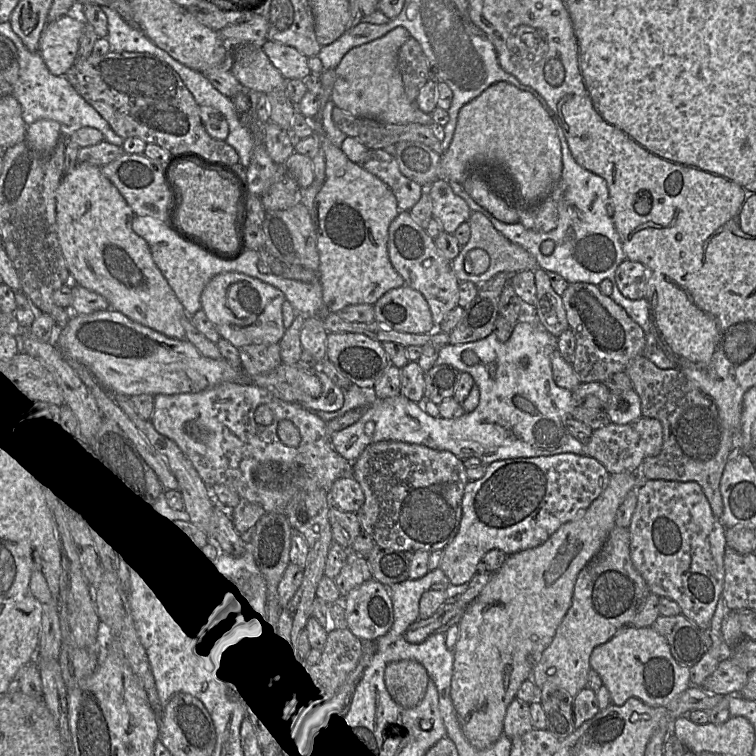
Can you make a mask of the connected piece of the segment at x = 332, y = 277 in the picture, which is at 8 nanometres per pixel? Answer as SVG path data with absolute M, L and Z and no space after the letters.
M324 130L320 147L325 156L325 181L312 208L312 222L319 253L319 280L325 310L338 313L350 305L374 305L386 292L405 285L402 276L392 266L388 255L388 230L399 214L397 199L380 178L352 162L345 153L330 142Z

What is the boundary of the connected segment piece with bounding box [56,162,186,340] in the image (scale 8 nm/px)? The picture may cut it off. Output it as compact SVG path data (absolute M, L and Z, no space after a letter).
M78 163L72 172L63 177L56 191L56 232L70 273L70 281L100 294L107 300L110 309L130 320L166 337L184 340L186 312L155 265L148 244L132 230L131 222L134 216L117 188L102 173L101 167Z

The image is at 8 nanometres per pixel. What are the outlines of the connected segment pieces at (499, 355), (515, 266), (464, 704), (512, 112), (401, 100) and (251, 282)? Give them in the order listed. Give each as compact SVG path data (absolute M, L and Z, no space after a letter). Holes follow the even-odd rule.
M518 321L506 342L500 342L492 332L475 342L440 347L435 366L448 365L469 373L479 389L477 407L459 418L432 417L423 410L421 403L413 402L401 394L379 399L374 387L361 388L355 384L342 389L344 404L339 410L311 412L327 423L349 410L365 408L358 421L333 433L330 438L334 450L350 462L356 461L368 445L385 440L449 451L461 460L475 457L483 465L497 460L560 453L584 455L584 445L566 429L566 420L571 417L575 407L572 392L557 386L552 375L551 355L557 349L556 338L537 322ZM466 350L475 352L479 363L472 366L463 363L461 355ZM515 396L529 400L535 406L536 414L518 409L513 403Z
M472 212L470 214L468 223L471 230L470 239L466 245L461 246L459 254L453 261L451 261L452 270L454 271L457 279L460 282L472 282L476 285L479 285L480 283L489 280L490 278L501 272L512 275L524 270L534 271L538 268L537 261L533 255L531 255L523 247L511 242L505 236L503 236L494 228L493 224L481 212ZM475 248L485 250L490 257L489 268L480 275L470 275L465 272L463 267L463 261L466 255Z
M638 472L612 474L604 491L574 519L564 523L544 543L509 554L501 567L491 574L480 594L459 618L457 641L453 647L453 674L450 696L461 730L476 749L494 744L503 732L506 710L521 684L531 678L533 662L551 643L572 603L579 572L595 556L616 526L616 513L626 495L643 481Z
M499 81L490 85L479 96L462 106L459 110L455 132L449 147L442 153L438 166L438 178L446 181L457 181L473 200L487 210L497 220L515 224L519 217L515 207L498 194L485 178L472 171L476 162L495 164L503 179L497 174L494 177L503 187L518 189L522 200L529 205L536 205L550 195L562 177L562 152L555 125L541 102L530 92L520 90L516 86Z
M396 27L384 36L349 50L335 68L336 79L331 100L341 110L361 118L388 124L418 123L430 126L431 114L411 102L405 93L398 68L400 47L411 37L404 27Z
M239 272L214 276L200 296L201 309L207 319L214 325L220 337L236 348L279 343L286 331L282 318L285 300L285 295L279 289Z

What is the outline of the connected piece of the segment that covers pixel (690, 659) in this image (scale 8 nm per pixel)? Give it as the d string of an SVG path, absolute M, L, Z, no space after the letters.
M682 613L659 615L651 627L667 640L673 658L681 666L691 668L707 652L702 630Z

